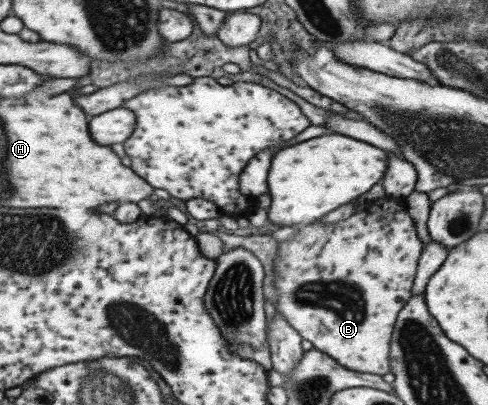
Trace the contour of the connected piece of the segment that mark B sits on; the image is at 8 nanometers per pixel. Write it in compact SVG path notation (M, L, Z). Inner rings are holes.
M383 197L375 200L364 210L354 211L347 219L341 219L337 223L311 223L307 227L299 227L299 231L288 240L277 243L277 257L273 259L273 287L277 292L277 299L273 301L277 313L281 314L293 330L305 341L313 346L313 349L319 351L329 358L333 359L338 365L357 371L360 373L371 373L372 375L383 376L390 372L389 355L390 340L393 332L399 310L410 298L410 289L417 267L417 260L421 254L421 240L417 239L413 219L407 213L404 200L397 198Z

